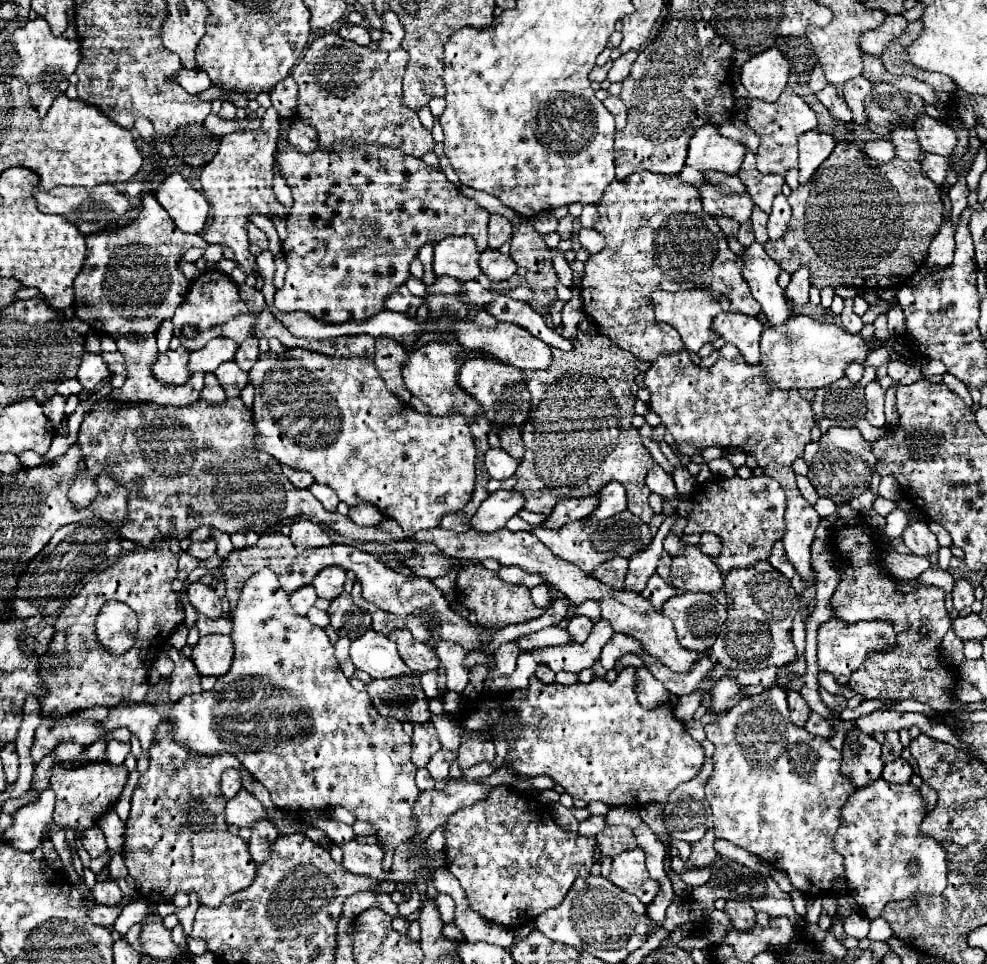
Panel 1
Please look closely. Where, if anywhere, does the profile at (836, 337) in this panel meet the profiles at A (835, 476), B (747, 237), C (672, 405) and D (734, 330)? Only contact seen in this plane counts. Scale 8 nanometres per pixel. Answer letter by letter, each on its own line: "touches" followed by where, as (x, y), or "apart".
A: apart
B: apart
C: touches (774, 384)
D: touches (759, 344)

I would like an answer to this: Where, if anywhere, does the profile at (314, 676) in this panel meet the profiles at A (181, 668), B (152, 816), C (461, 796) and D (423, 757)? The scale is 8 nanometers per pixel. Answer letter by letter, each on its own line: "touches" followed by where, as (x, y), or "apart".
A: touches (184, 695)
B: touches (196, 752)
C: touches (414, 815)
D: touches (410, 753)

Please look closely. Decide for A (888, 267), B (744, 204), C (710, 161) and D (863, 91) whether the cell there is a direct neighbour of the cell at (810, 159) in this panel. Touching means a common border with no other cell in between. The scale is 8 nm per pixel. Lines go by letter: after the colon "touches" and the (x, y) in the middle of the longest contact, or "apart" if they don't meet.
A: touches (820, 165)
B: apart
C: apart
D: apart

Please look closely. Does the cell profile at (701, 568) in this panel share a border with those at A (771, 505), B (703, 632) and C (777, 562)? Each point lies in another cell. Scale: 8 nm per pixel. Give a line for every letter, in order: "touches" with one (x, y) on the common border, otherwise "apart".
A: touches (717, 565)
B: touches (696, 591)
C: apart

